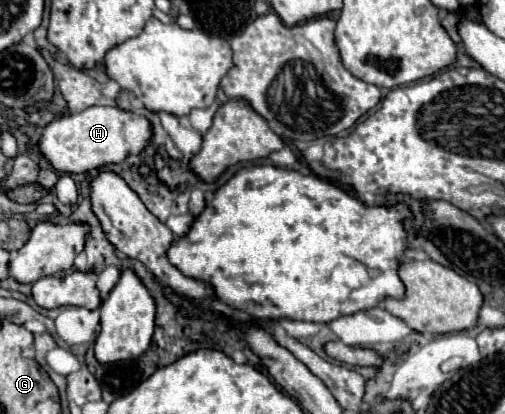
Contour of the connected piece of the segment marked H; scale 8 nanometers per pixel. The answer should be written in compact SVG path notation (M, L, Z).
M88 107L82 113L54 119L44 127L40 153L50 165L64 173L88 173L98 167L122 163L128 155L138 155L152 143L152 123L132 111L120 107Z

